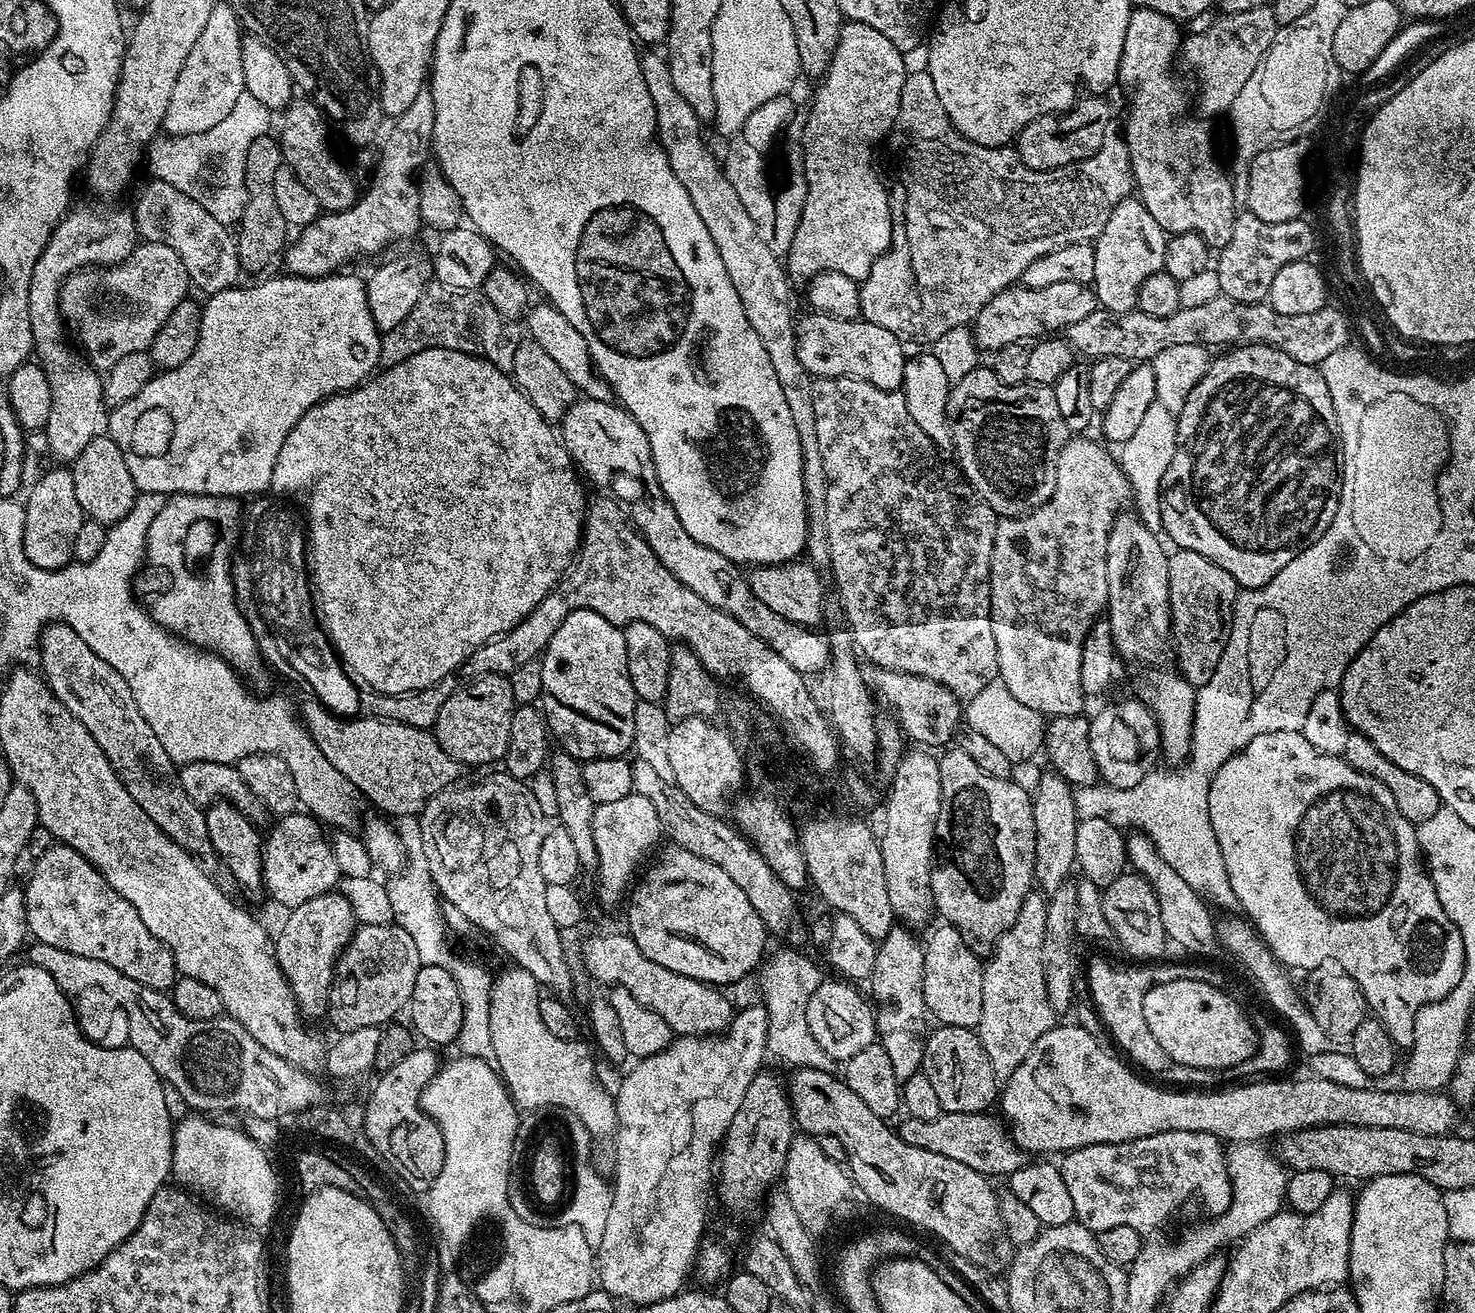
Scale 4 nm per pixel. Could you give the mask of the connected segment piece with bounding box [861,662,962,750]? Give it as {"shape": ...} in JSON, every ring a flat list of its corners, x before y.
{"shape":[[863,663,861,670,863,682,877,703,894,712,892,714,897,724,911,741,914,739,922,743,919,745,934,750,953,741,962,720,962,704,952,692,932,679,892,671,876,664]]}

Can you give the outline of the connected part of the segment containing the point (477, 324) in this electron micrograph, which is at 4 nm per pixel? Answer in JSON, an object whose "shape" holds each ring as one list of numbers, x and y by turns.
{"shape":[[430,282,424,287,422,298,418,298,414,310,410,310,394,330,381,335,379,367,393,368,398,366,398,362,406,362,406,358,427,348,445,348,480,356,498,366,498,370,511,373,518,339,518,333,512,328,515,327,504,320,479,291]]}

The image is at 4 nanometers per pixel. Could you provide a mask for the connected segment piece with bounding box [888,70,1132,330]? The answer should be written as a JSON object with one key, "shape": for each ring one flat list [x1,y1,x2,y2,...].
{"shape":[[909,71,902,82,902,88,904,93,898,102,896,127,889,133,888,143,890,142,896,178,904,192,902,225,909,240,913,274,919,274,920,284,924,284,924,288,928,288,928,292,932,292,932,312,928,312,928,328,932,328,932,324,936,324,936,320,944,320,944,324,950,324,954,330,961,329,964,324,965,326,969,325,972,321,975,321,982,307,986,306,995,294,1015,285,1021,279,1024,270,1032,262,1068,245,1095,241,1096,236,1102,234,1102,226,1106,226,1106,221,1110,218,1114,206,1118,206,1118,202,1129,199,1132,167,1130,166,1130,154,1123,135,1109,134,1105,136,1102,146,1093,156,1088,156,1077,163,1067,164,1066,167,1056,167,1054,170,1036,171,1021,162,1015,147,1011,145,1002,147,979,146,978,143,970,142,962,135,950,122,946,110,942,110,942,102,938,102,938,98,934,96,934,78,930,78,928,71]]}

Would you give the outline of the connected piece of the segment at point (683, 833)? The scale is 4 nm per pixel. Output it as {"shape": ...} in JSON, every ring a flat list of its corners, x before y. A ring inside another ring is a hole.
{"shape":[[636,758,631,761,631,766,634,774,632,790,642,794,642,798,650,798,650,803,654,805,654,814,658,814,663,835,667,839,669,836,672,839,669,841,675,847,690,850,690,854,698,854,698,858,706,858,706,862,714,862,714,866,730,874,730,878,734,878,734,883,741,890,746,890,750,906,758,910,758,918,762,918,769,933,786,931,796,916,793,889,784,885,782,878,778,878,778,874,774,874,774,870,766,866,762,854,758,854,758,850,752,847,748,837,733,827,727,819,724,821,717,813,694,806,694,802,690,802,690,798,686,798,686,794,682,794,680,788,659,776,649,763]]}

